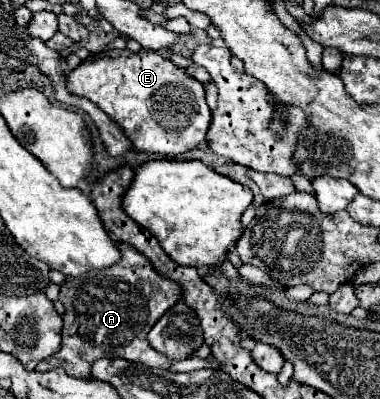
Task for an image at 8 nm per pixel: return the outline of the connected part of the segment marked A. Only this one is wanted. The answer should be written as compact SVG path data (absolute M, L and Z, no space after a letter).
M118 243L120 261L112 267L84 273L82 277L66 277L60 285L60 301L64 305L62 349L54 357L46 357L36 365L36 371L62 367L70 377L90 377L90 365L102 357L126 357L132 363L148 367L170 367L170 359L150 347L146 335L152 325L180 301L180 287L166 277L160 277L150 261L128 243Z

